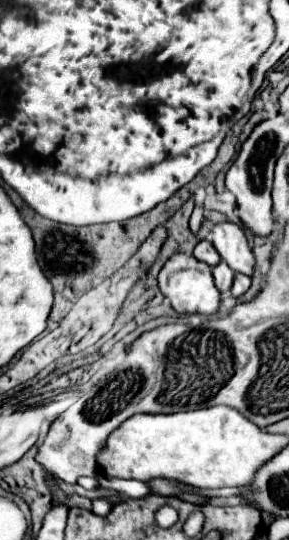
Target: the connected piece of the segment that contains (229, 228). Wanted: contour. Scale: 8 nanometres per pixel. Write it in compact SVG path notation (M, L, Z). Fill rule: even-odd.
M219 223L211 231L211 243L215 245L221 259L237 273L253 275L255 271L255 257L247 245L245 229L235 223Z

